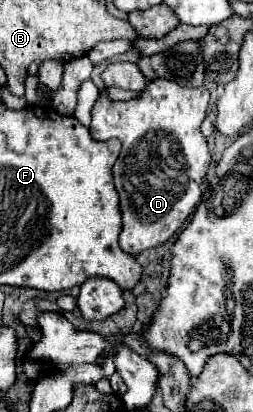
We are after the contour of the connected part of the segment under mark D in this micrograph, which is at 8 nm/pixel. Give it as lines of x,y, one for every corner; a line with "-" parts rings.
165,78
153,80
141,94
141,98
119,102
111,100
107,88
99,92
99,98
91,110
91,126
89,132
95,140
119,138
123,150
113,166
115,188
121,198
121,214
123,214
123,230
119,236
119,244
129,254
139,254
147,248
161,246
167,242
191,216
195,204
201,198
201,180
209,170
211,154
207,148
207,140
201,134
199,126
207,114
209,104
209,88
185,88
177,86
177,82
169,82

